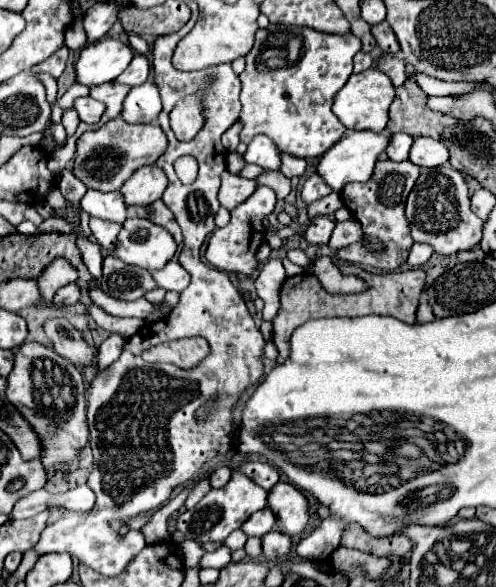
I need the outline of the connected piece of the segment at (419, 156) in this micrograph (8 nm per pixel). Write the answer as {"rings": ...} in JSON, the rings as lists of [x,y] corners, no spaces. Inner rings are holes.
{"rings":[[[416,137],[414,145],[410,149],[410,161],[418,167],[434,169],[438,165],[444,165],[450,159],[448,149],[442,141],[436,141],[432,137]]]}

